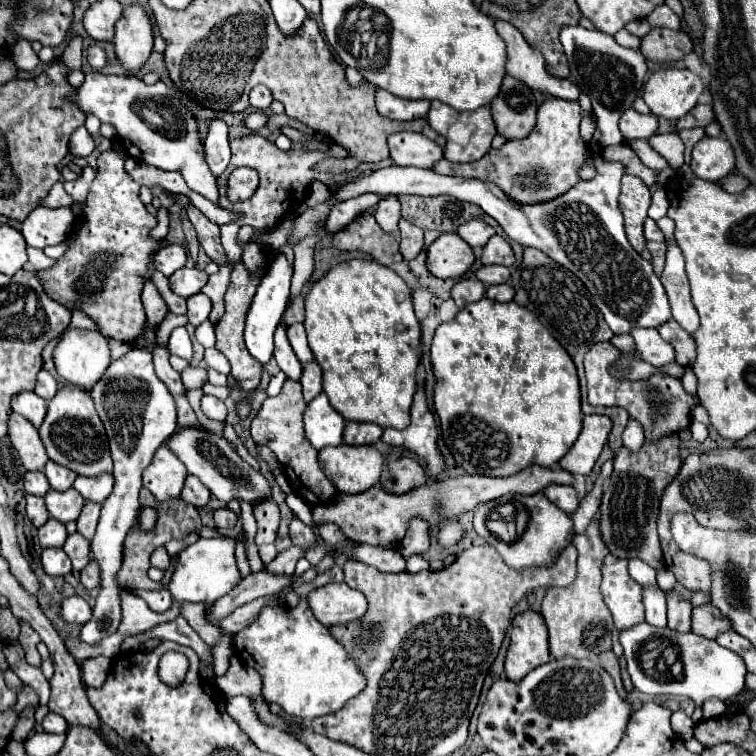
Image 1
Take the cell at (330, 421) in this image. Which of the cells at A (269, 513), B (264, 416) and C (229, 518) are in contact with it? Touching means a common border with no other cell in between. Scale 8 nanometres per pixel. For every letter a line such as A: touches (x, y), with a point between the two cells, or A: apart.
A: apart
B: touches (304, 430)
C: apart

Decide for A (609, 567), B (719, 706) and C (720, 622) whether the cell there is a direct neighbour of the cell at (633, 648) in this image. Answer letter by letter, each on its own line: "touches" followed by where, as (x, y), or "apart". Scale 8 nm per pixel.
A: touches (632, 626)
B: touches (715, 697)
C: touches (702, 636)

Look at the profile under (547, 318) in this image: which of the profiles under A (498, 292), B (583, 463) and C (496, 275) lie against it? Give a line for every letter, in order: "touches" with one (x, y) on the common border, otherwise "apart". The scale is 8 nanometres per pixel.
A: touches (514, 290)
B: touches (604, 415)
C: touches (511, 275)

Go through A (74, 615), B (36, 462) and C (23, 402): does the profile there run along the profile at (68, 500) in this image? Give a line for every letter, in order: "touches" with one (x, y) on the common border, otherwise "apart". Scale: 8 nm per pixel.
A: apart
B: apart
C: apart

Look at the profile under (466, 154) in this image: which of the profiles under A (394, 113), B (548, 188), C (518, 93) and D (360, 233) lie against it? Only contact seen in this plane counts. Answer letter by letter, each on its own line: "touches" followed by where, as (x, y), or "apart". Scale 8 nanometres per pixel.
A: touches (429, 109)
B: touches (466, 162)
C: touches (492, 120)
D: apart

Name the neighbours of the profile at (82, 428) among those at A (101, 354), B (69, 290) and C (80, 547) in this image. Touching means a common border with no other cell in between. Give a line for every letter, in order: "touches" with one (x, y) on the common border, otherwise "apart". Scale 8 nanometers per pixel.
A: touches (76, 385)
B: apart
C: apart

